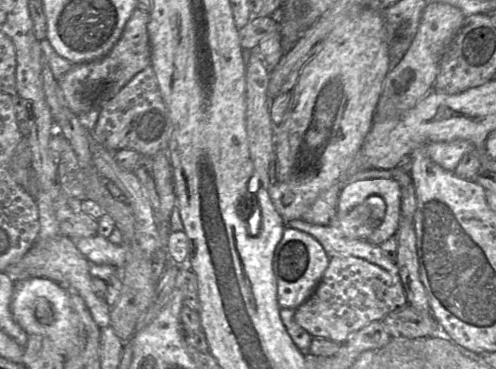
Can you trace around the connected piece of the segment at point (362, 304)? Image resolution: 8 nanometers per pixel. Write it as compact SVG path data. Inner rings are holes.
M333 256L314 293L295 310L294 319L312 337L342 344L353 333L372 322L382 321L405 305L407 301L400 278L362 258Z

